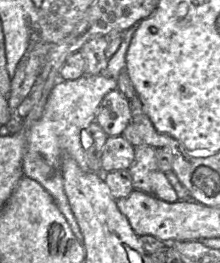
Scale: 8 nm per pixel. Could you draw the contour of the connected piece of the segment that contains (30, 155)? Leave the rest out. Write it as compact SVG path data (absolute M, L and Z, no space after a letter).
M136 25L123 33L123 39L118 50L109 59L107 68L102 73L83 75L76 80L60 80L59 78L48 95L41 117L27 132L27 146L22 161L24 177L38 182L53 197L72 232L82 244L82 232L64 191L61 164L63 158L71 157L77 162L81 170L90 171L86 152L81 143L81 134L93 121L96 121L96 115L104 96L117 88L118 77L122 71L126 70L126 53L135 30Z

